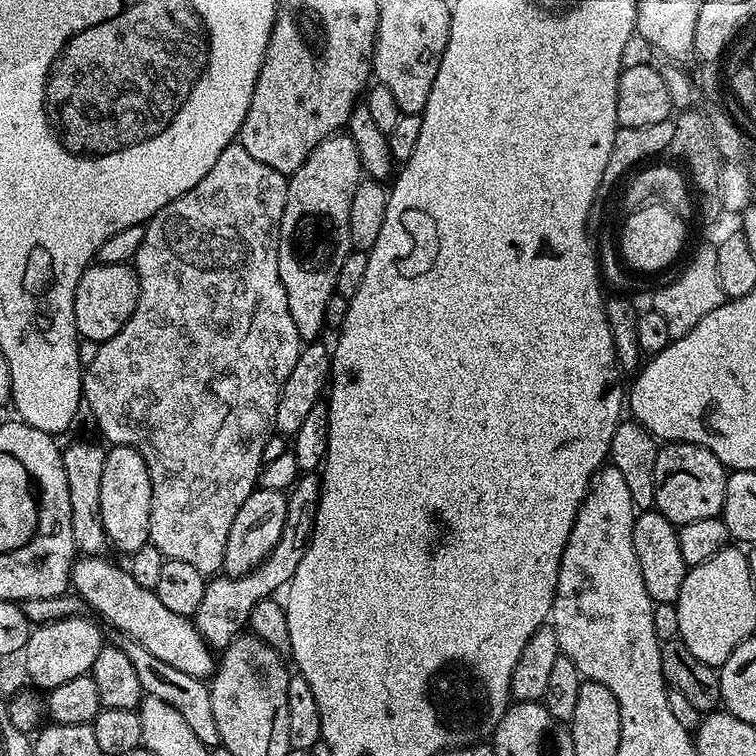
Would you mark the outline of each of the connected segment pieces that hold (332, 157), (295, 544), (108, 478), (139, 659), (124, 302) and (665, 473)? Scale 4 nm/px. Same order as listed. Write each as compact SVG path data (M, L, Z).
M348 134L328 136L302 162L302 166L288 176L286 206L279 226L280 245L278 246L278 274L286 290L290 318L298 326L301 341L312 342L320 331L325 331L326 302L336 295L338 270L342 262L354 251L350 234L350 202L354 202L354 190L358 190L362 179L362 169L358 150Z
M304 474L297 479L287 493L286 522L282 526L282 538L274 546L274 550L261 564L251 572L245 572L239 578L227 574L216 574L204 585L202 603L198 605L194 617L196 629L213 650L223 650L231 640L235 640L248 628L248 619L258 606L260 600L269 599L276 591L287 589L294 574L298 570L298 562L302 562L302 554L306 554L308 539L316 525L316 511L320 501L321 477L316 474Z
M121 444L109 447L102 466L100 517L108 535L108 543L113 549L116 547L123 554L131 554L149 543L151 497L150 474L138 449Z
M130 639L123 641L122 647L126 658L134 665L134 671L138 674L138 682L142 682L145 693L154 698L162 698L166 706L174 706L182 718L190 725L190 730L194 730L194 735L198 742L205 744L210 750L221 747L220 735L218 734L218 722L214 718L214 706L210 706L210 688L205 681L194 678L190 674L182 674L175 666L170 666L167 662L162 662L146 650L146 646L138 646L138 642Z
M93 262L78 278L78 286L74 294L74 322L77 333L83 339L103 342L114 338L122 326L134 314L134 306L138 306L140 283L132 264L102 264Z
M668 442L657 451L654 462L654 505L674 525L720 516L724 510L728 472L722 461L701 444Z

